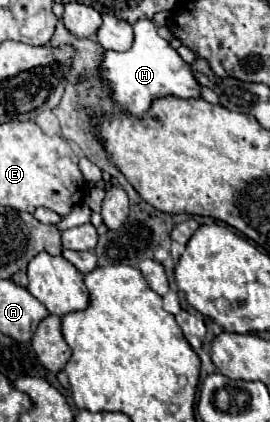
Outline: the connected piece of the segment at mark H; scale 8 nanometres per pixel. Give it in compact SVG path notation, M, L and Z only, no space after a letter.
M140 19L134 25L134 45L128 51L104 51L102 77L112 87L116 101L136 117L140 117L154 99L164 95L182 99L200 97L200 85L192 77L188 63L184 63L170 43L158 35L158 29L150 19Z

